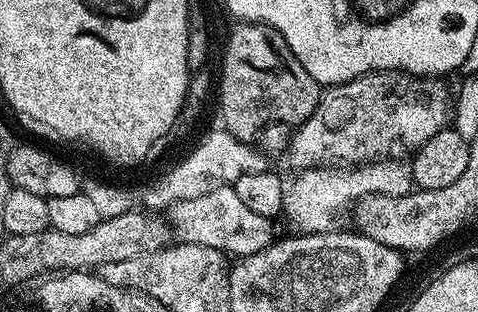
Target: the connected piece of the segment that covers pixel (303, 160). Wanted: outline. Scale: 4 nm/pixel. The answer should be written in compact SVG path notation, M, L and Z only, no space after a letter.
M378 71L365 73L342 85L328 86L322 92L319 103L311 116L296 126L291 146L291 158L298 170L329 167L334 163L344 163L352 167L368 163L386 156L392 145L402 141L416 147L427 143L431 135L446 128L451 117L451 93L441 86L440 80L432 77L414 77L412 73L400 71Z

